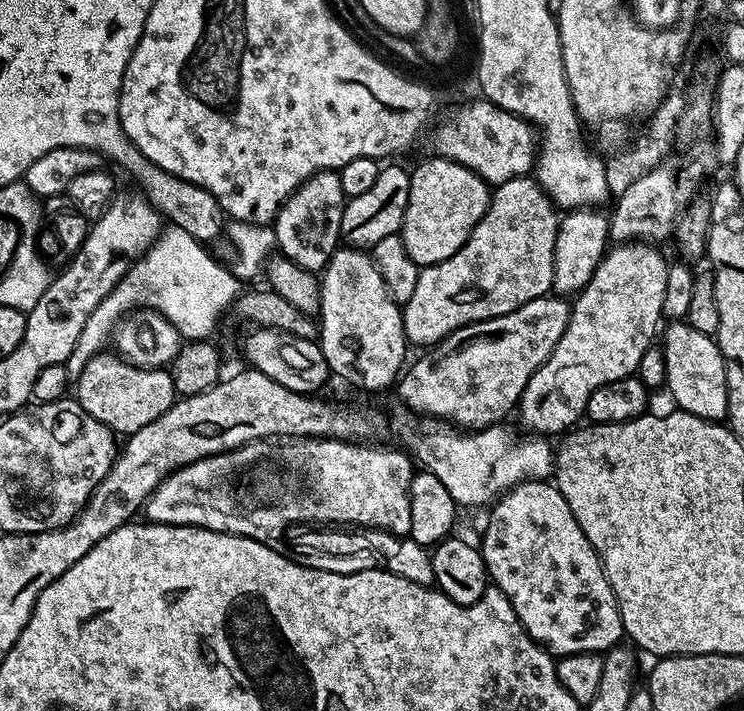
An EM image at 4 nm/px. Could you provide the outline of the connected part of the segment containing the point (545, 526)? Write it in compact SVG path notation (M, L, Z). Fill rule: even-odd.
M527 480L509 488L491 507L490 518L480 549L486 562L489 579L510 600L520 619L520 625L530 634L535 644L541 644L553 657L582 654L583 652L607 653L625 639L620 611L610 590L602 562L590 546L590 538L582 534L578 518L574 518L566 498L555 483L548 480Z

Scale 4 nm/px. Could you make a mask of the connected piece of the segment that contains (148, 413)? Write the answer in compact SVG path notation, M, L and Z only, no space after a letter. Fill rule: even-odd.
M97 352L88 359L86 366L82 366L82 374L78 374L74 381L74 399L86 414L90 414L90 418L98 418L98 422L105 424L111 432L131 434L142 430L142 426L150 426L156 418L162 418L162 414L176 403L178 393L171 371L139 368L109 352Z

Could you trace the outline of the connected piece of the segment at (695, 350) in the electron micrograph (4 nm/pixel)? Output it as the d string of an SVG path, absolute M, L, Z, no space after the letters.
M672 322L669 328L662 332L662 349L665 356L665 380L667 390L672 391L672 400L681 412L689 412L703 420L723 421L728 414L726 402L726 366L722 362L722 354L718 350L713 337L702 334L698 330L688 327L684 322Z

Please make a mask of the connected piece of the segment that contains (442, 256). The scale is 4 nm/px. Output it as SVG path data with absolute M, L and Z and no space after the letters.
M433 155L431 159L411 169L410 198L406 202L406 214L398 233L406 246L406 254L410 254L410 258L421 266L437 264L462 250L466 238L470 238L474 226L478 226L482 214L486 214L490 195L490 186L481 176L474 174L474 170L438 155Z

